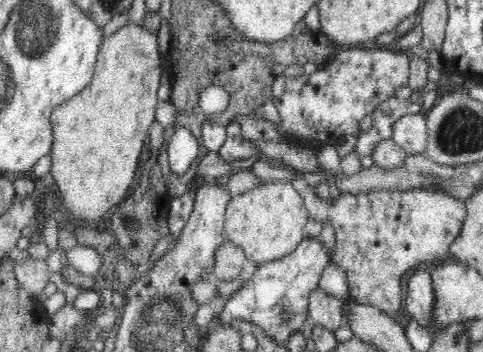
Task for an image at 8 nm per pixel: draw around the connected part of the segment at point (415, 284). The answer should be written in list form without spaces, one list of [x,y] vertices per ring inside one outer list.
[[[416,270],[408,280],[406,292],[406,310],[410,312],[419,324],[428,325],[434,301],[432,275],[422,270]]]

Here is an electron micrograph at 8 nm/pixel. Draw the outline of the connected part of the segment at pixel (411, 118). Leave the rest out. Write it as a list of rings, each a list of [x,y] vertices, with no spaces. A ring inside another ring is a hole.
[[[404,114],[392,126],[392,141],[400,146],[405,154],[424,153],[429,130],[425,116],[422,114]]]

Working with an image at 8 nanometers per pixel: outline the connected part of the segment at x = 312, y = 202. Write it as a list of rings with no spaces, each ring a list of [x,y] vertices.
[[[302,175],[292,181],[295,189],[304,199],[309,212],[309,218],[318,222],[328,222],[334,228],[335,251],[332,262],[341,266],[347,274],[349,297],[359,304],[367,304],[385,313],[394,319],[403,311],[402,282],[412,268],[428,267],[440,264],[449,256],[449,248],[464,226],[466,209],[464,202],[456,200],[441,190],[414,190],[393,189],[390,191],[372,191],[358,194],[340,193],[338,198],[322,199],[314,193],[313,186],[306,182]]]

